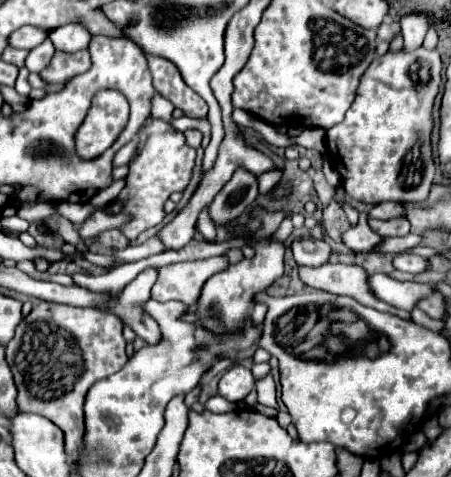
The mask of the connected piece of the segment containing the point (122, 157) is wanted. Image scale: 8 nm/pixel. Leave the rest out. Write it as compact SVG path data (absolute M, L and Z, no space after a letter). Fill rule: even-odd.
M134 138L132 142L128 142L126 146L122 146L120 150L118 150L118 154L116 154L116 158L114 158L114 162L116 162L116 166L122 166L122 164L128 164L130 160L132 160L132 156L134 156L134 152L136 152L136 146L138 146L138 140Z

